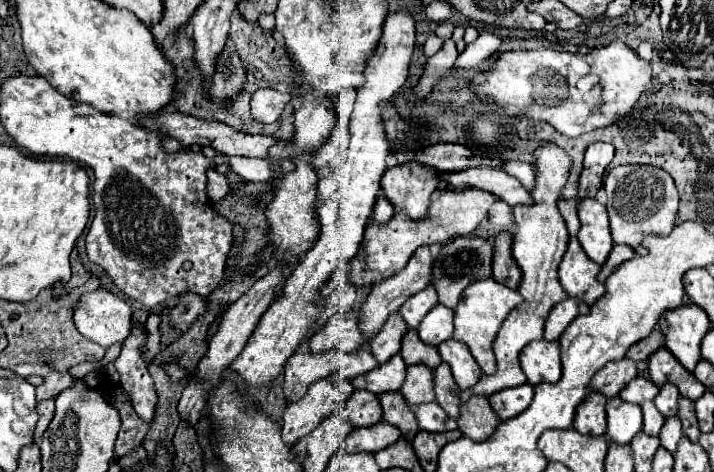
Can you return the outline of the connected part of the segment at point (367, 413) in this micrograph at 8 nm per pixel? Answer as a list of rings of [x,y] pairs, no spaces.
[[[354,390],[342,410],[342,416],[352,426],[374,426],[382,420],[382,406],[376,394],[370,394],[368,390]]]

